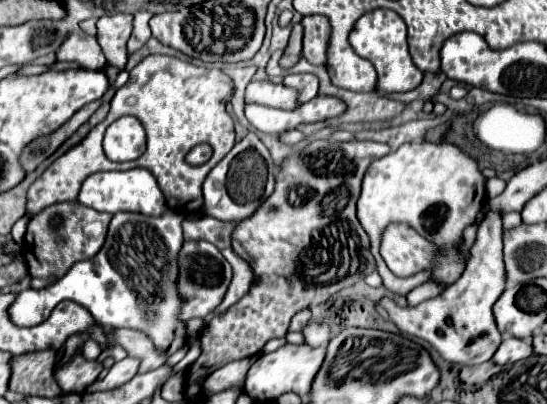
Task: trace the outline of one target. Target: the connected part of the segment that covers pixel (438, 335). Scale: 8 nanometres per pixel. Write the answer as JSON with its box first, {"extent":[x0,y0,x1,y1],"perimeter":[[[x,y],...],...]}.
{"extent":[379,213,507,365],"perimeter":[[[489,213],[477,227],[477,241],[471,249],[465,271],[439,297],[423,301],[417,307],[399,307],[389,297],[385,297],[379,305],[389,313],[389,319],[403,333],[431,343],[445,361],[459,365],[481,365],[485,361],[491,361],[497,345],[501,345],[501,333],[493,317],[493,305],[507,287],[501,249],[501,215]]]}

